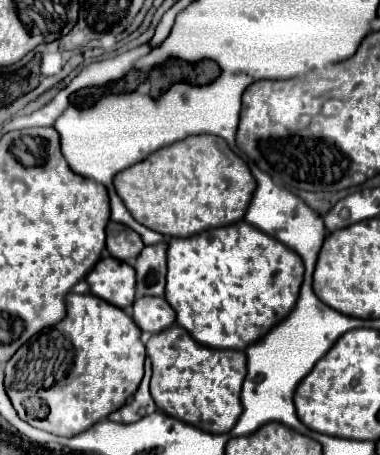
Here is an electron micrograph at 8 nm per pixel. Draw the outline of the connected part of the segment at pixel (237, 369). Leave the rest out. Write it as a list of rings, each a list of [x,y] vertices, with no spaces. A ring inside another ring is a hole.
[[[173,324],[149,338],[147,354],[153,364],[151,396],[161,412],[211,434],[231,432],[241,414],[239,392],[247,374],[247,358],[243,350],[203,346],[193,340],[185,328]]]

